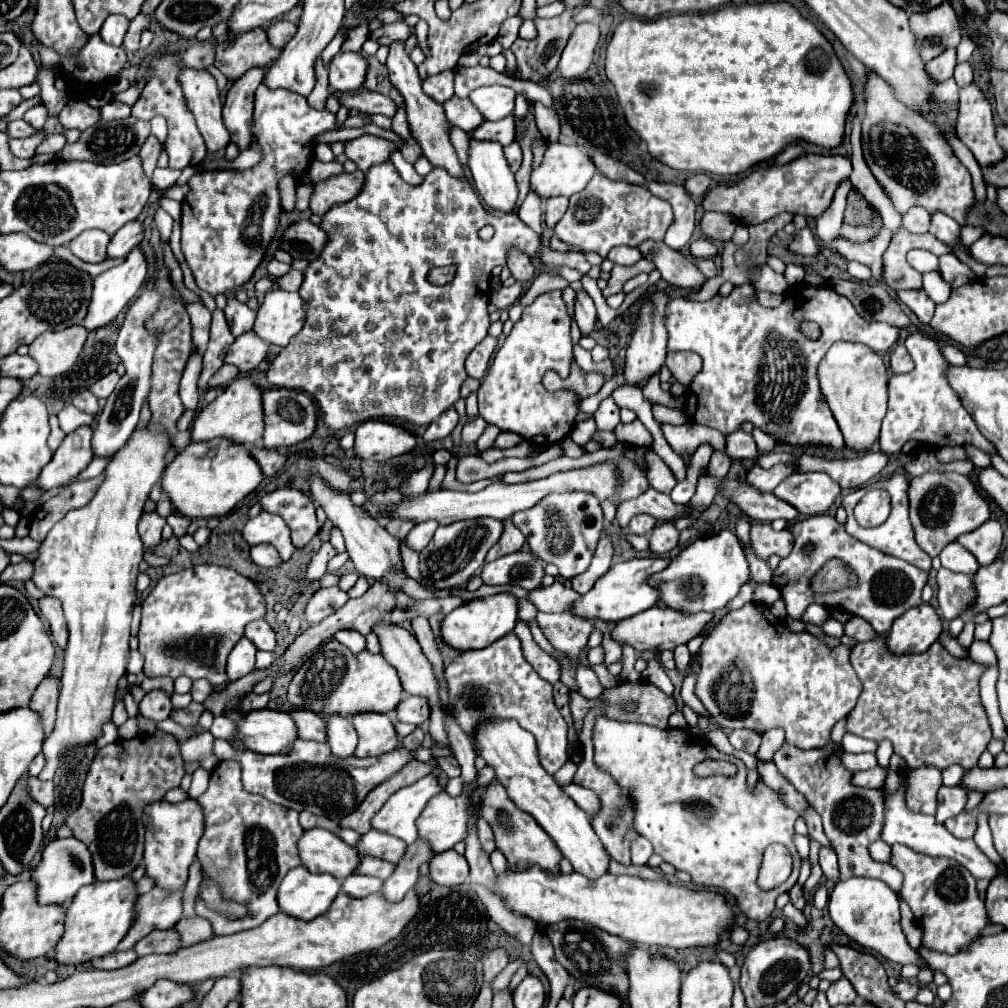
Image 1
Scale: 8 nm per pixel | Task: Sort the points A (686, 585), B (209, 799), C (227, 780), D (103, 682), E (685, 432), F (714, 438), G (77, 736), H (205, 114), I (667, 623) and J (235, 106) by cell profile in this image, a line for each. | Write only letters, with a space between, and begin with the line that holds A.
A
B C
D G
E F
H
I
J

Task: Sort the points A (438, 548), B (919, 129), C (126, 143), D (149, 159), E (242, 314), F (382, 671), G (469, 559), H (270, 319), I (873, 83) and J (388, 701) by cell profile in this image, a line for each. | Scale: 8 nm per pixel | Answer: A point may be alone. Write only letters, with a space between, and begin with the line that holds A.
A G
B I
C
D
E
F J
H

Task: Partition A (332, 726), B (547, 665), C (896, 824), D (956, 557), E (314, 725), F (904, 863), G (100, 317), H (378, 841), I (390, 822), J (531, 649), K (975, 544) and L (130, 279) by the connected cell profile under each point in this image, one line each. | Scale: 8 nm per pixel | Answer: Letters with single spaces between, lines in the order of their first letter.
A
B J
C
D
E
F
G L
H
I
K

